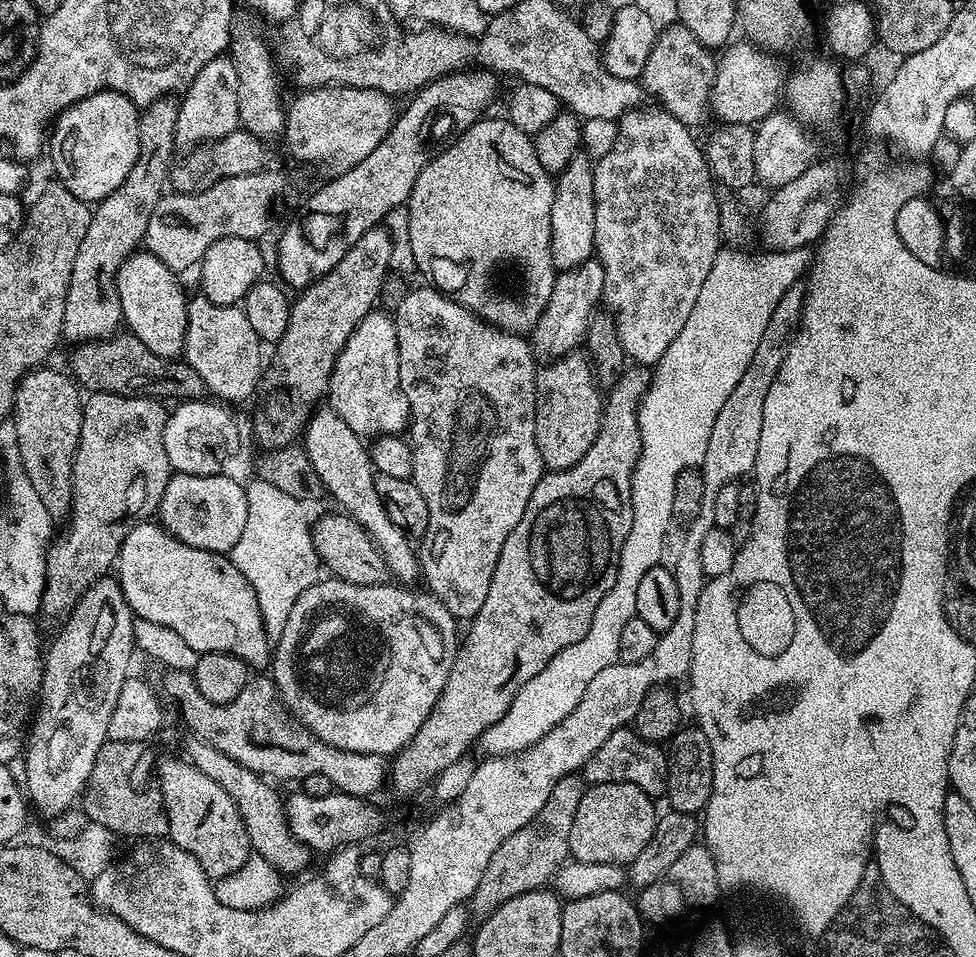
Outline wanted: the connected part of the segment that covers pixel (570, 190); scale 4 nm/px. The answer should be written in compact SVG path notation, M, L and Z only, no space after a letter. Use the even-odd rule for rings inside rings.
M577 154L555 177L554 206L550 206L550 254L552 266L560 272L576 268L593 255L594 249L594 164Z

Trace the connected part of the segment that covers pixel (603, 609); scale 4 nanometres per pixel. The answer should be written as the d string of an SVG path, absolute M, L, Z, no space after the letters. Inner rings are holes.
M811 247L795 248L785 252L765 251L761 260L750 260L736 250L721 250L716 253L710 266L710 274L706 274L706 282L702 282L702 290L698 294L698 302L694 302L694 310L690 310L690 318L686 318L686 326L682 326L678 338L670 342L670 350L662 354L662 358L654 366L650 376L648 391L640 401L638 410L638 426L644 424L644 437L640 439L640 456L636 463L640 472L634 469L636 477L636 508L632 511L630 530L626 534L626 542L622 542L622 550L618 558L618 570L614 578L614 586L606 590L602 602L598 602L598 610L594 610L594 618L590 622L590 630L586 638L574 642L574 646L566 646L558 654L554 654L551 662L541 672L534 674L522 690L514 698L510 710L494 726L490 726L480 737L479 747L485 748L488 756L502 756L523 752L536 744L554 726L558 726L572 713L574 706L582 698L586 686L594 679L598 670L606 670L606 666L617 663L618 637L626 622L636 615L639 583L642 582L646 570L657 567L661 563L660 555L664 552L664 535L668 527L674 524L672 515L674 504L674 482L679 472L686 468L699 469L702 458L706 454L706 442L710 442L710 430L714 426L714 418L718 418L718 410L722 410L726 398L730 398L730 390L738 386L738 378L746 374L746 366L750 366L750 358L754 358L754 350L762 339L762 330L766 330L766 322L770 322L770 314L774 314L774 306L778 306L778 298L786 290L797 283L796 280L807 273L814 255Z

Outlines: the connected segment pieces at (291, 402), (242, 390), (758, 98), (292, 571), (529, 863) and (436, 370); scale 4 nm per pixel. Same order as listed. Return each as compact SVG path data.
M384 226L366 230L334 270L308 285L297 300L291 301L284 337L275 345L276 380L284 388L265 402L264 413L256 420L256 440L261 449L287 448L295 436L297 439L303 433L306 418L325 399L340 351L362 318L377 307L380 287L390 272L390 250L391 238Z
M201 294L195 296L188 301L188 329L184 335L183 355L190 367L201 375L213 397L224 402L244 400L260 380L262 342L258 334L254 334L254 326L250 326L250 318L246 318L243 307L215 305Z
M732 42L719 53L712 89L708 94L711 115L717 116L720 124L747 124L755 126L777 111L782 98L785 73L776 69L769 53L751 42Z
M259 478L247 481L244 493L246 527L238 542L234 542L230 559L238 570L242 570L246 582L250 582L264 615L266 634L269 641L275 642L282 630L286 630L286 618L294 602L321 579L322 565L312 541L310 519L304 513L305 505L301 501L290 498L290 494L278 490L278 486Z
M583 775L564 776L554 782L554 790L550 790L550 798L546 798L542 810L522 826L522 830L514 830L498 850L486 862L486 870L482 870L482 882L478 882L478 890L474 890L470 901L470 916L473 921L482 922L494 910L498 910L510 898L534 892L545 887L544 884L555 877L563 864L570 860L570 830L574 826L574 814L578 814L578 802L582 802L586 785Z
M413 287L406 294L406 298L402 298L402 306L398 306L394 310L394 319L396 322L396 337L398 338L398 366L400 367L400 389L408 403L408 414L410 417L410 427L407 429L406 436L412 446L412 475L411 479L415 480L418 490L422 490L422 494L426 498L426 506L430 510L430 518L426 526L426 534L423 540L418 544L418 559L420 561L420 570L422 580L425 580L427 591L438 598L438 602L442 602L442 606L446 606L446 610L450 610L452 617L457 622L470 622L478 614L478 610L482 610L482 602L486 602L486 593L490 591L490 578L494 578L494 566L498 562L498 554L502 554L502 546L506 542L506 538L510 534L510 530L514 530L514 526L518 526L518 518L522 518L522 514L526 510L526 502L530 502L530 494L534 494L534 486L540 481L542 473L545 471L543 462L540 461L540 455L536 449L536 373L538 371L537 361L534 359L533 353L529 351L529 343L522 339L519 335L511 332L501 332L499 328L491 323L485 322L471 312L464 305L460 304L451 296L445 296L443 292L435 287L428 288Z

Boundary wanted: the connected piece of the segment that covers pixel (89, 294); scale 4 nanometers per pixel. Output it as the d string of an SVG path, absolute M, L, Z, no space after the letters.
M170 95L150 102L150 106L140 112L138 158L134 162L134 166L130 166L130 174L126 174L126 182L122 182L122 186L118 186L118 190L114 190L114 194L110 194L92 208L90 230L86 230L86 238L82 238L82 246L78 246L78 258L74 258L74 270L70 274L62 333L65 341L106 340L108 337L116 336L118 332L116 327L121 327L122 317L120 314L120 299L116 289L116 275L129 254L143 241L146 226L150 226L150 214L154 214L160 197L165 195L166 181L169 179L170 169L174 163L172 151L177 151L178 148L176 143L176 119L178 118L179 109L177 97Z

